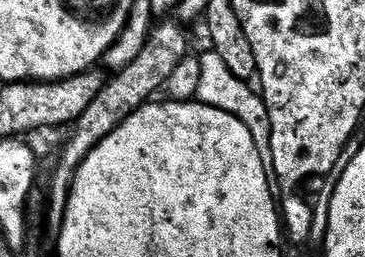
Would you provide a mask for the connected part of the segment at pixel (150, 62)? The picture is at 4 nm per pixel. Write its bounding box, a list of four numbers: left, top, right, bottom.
[45,20,188,236]

